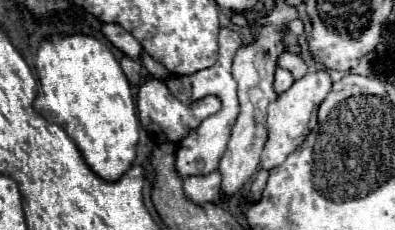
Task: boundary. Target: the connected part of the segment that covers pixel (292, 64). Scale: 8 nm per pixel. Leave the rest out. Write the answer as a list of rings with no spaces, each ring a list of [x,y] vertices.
[[[282,53],[282,57],[278,59],[278,65],[288,69],[294,75],[294,79],[300,79],[300,77],[304,77],[308,73],[308,65],[296,53]]]

